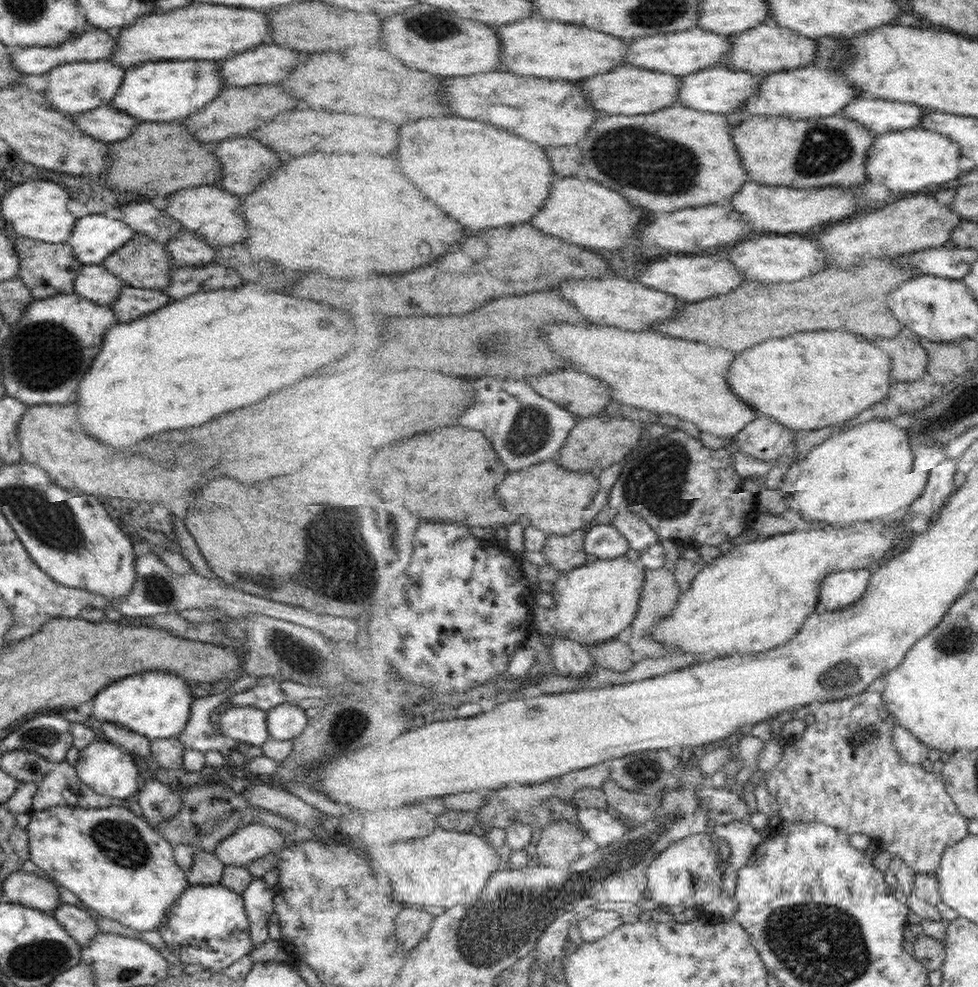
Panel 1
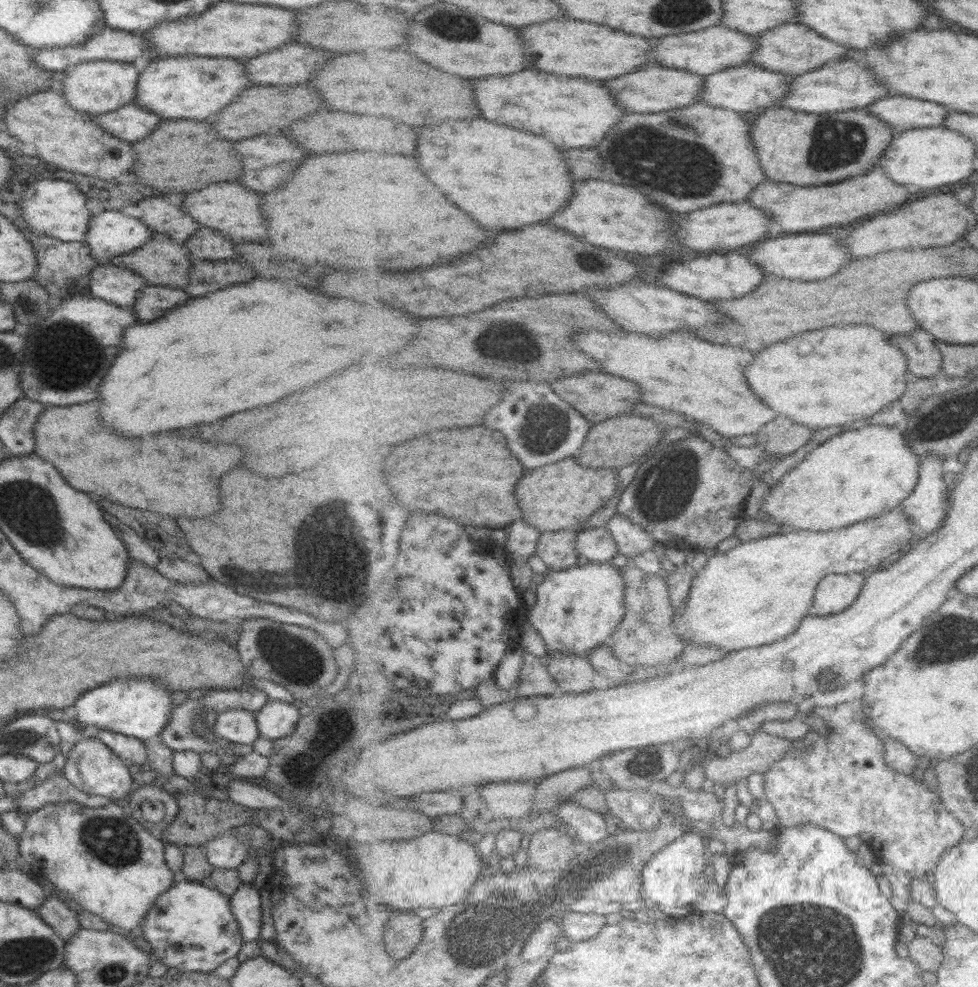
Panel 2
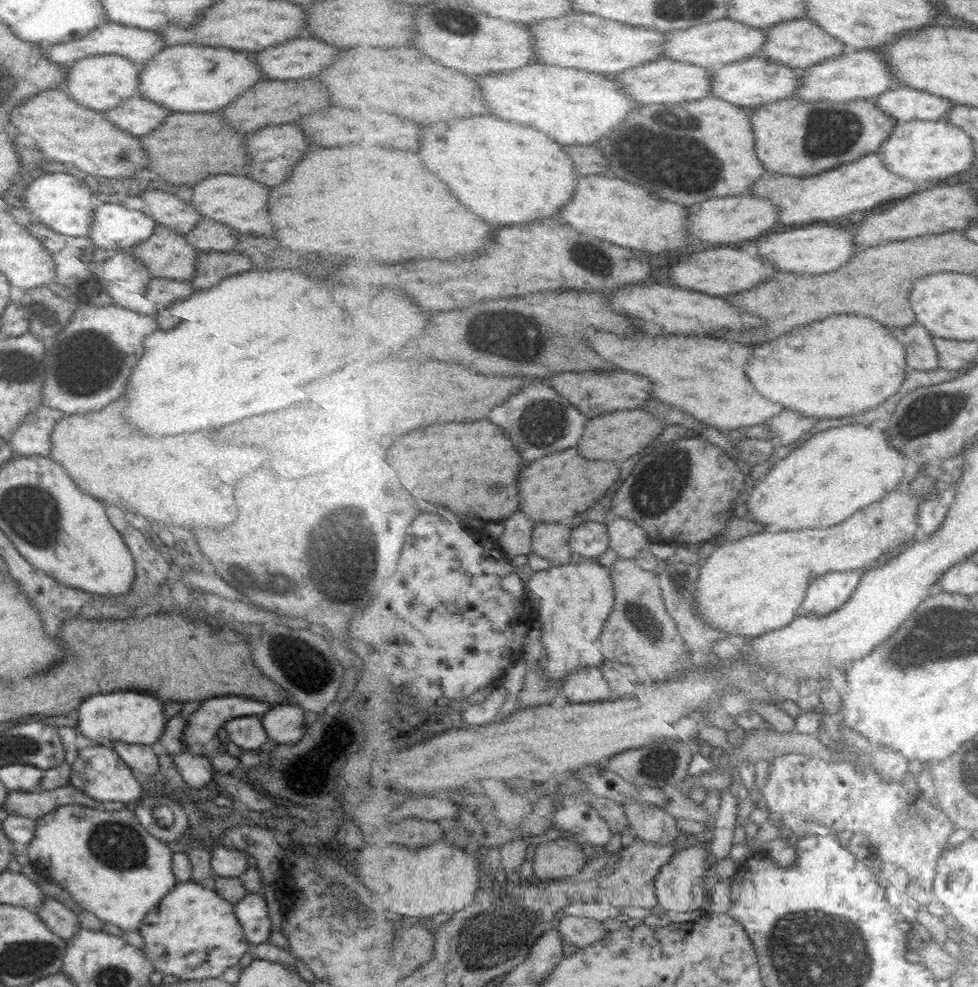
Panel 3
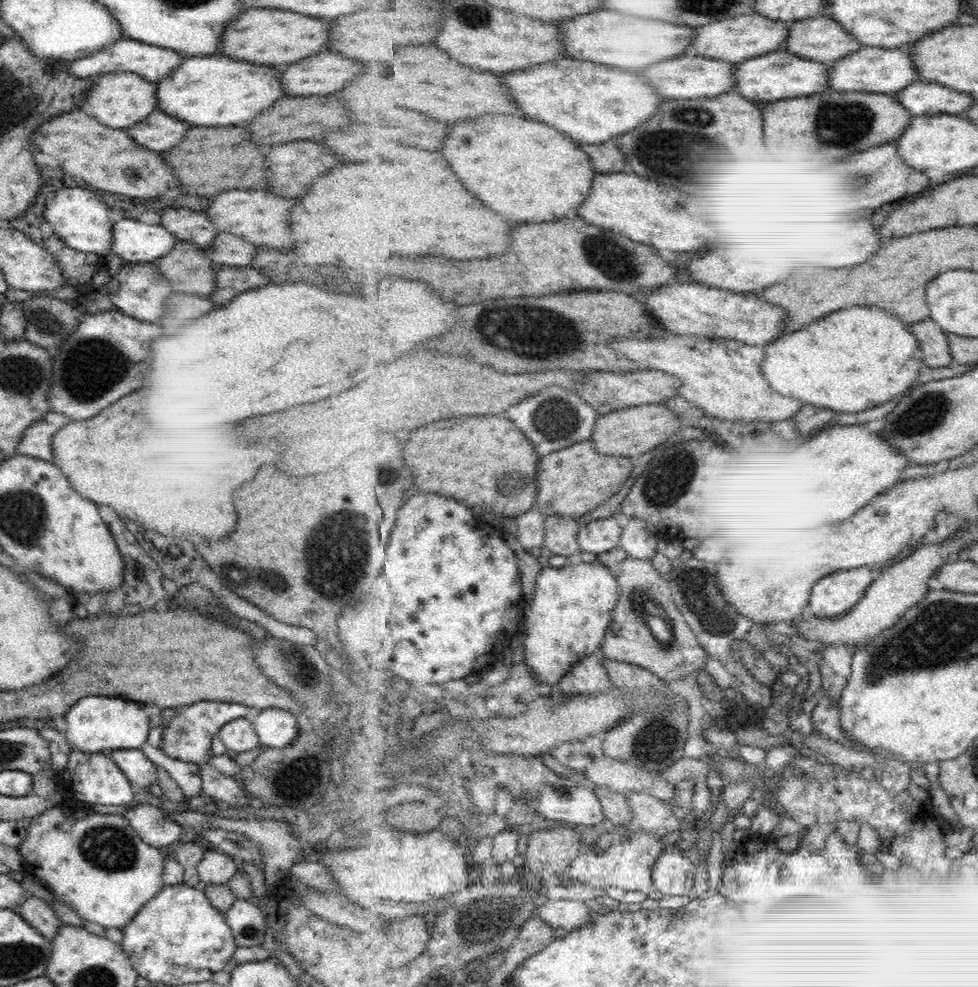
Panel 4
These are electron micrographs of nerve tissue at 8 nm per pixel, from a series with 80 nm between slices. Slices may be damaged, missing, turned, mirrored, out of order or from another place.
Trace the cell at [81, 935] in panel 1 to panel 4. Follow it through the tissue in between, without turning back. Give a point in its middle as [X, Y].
[35, 912]

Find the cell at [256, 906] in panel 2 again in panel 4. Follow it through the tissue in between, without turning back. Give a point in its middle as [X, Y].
[245, 921]

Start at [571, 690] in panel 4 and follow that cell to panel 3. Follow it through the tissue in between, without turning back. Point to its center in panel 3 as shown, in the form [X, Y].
[588, 686]

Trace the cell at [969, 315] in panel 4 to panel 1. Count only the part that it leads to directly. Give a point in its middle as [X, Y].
[938, 308]

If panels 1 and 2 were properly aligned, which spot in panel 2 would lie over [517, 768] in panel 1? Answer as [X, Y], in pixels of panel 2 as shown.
[508, 768]

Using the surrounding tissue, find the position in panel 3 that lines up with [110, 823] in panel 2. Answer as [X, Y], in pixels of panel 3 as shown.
[118, 829]

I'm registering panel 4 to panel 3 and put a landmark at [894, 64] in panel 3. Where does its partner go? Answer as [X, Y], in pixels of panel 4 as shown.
[902, 60]

